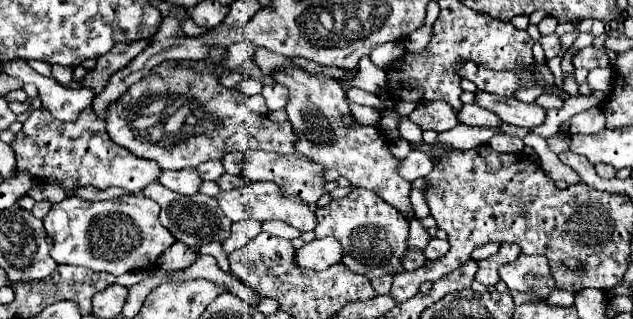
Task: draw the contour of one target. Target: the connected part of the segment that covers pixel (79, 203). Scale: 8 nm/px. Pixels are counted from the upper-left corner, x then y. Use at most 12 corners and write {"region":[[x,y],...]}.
{"region":[[66,196],[44,218],[58,264],[150,270],[176,240],[146,196]]}

